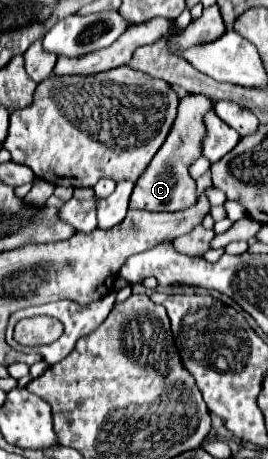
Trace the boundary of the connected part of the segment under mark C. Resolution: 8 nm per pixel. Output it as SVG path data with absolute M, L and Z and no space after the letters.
M192 94L192 96L180 100L176 124L174 124L170 136L166 138L166 142L162 144L162 148L158 150L158 154L152 158L146 172L138 178L134 192L130 196L130 208L148 210L148 212L178 212L178 210L184 210L184 208L190 208L196 204L196 200L198 200L196 184L186 170L202 154L200 144L206 134L202 118L204 118L204 112L208 112L210 108L212 108L212 102L200 94Z

